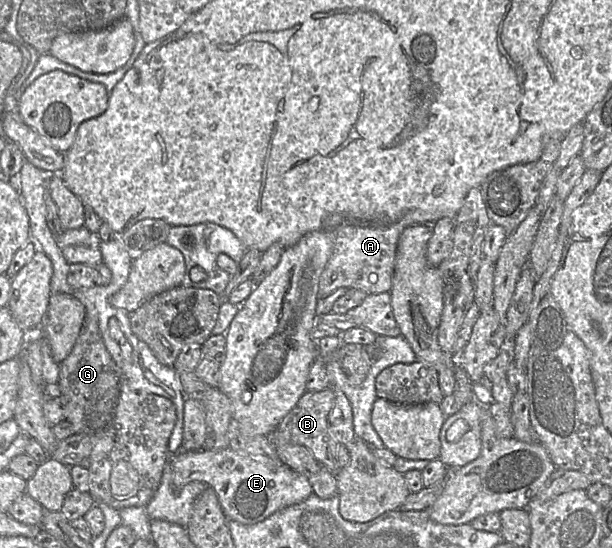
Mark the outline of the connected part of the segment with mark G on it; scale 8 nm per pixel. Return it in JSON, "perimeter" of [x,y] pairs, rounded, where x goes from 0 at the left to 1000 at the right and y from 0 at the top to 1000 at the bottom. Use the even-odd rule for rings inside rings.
{"perimeter":[[[144,571],[114,646],[96,662],[95,704],[106,726],[108,768],[121,777],[124,792],[141,792],[149,803],[144,898],[157,922],[175,920],[194,932],[208,925],[239,925],[281,832],[276,801],[288,770],[283,734],[212,704],[170,628],[160,578]],[[194,839],[211,843],[227,869],[225,889],[206,905],[185,901],[180,887],[183,854]]]}

